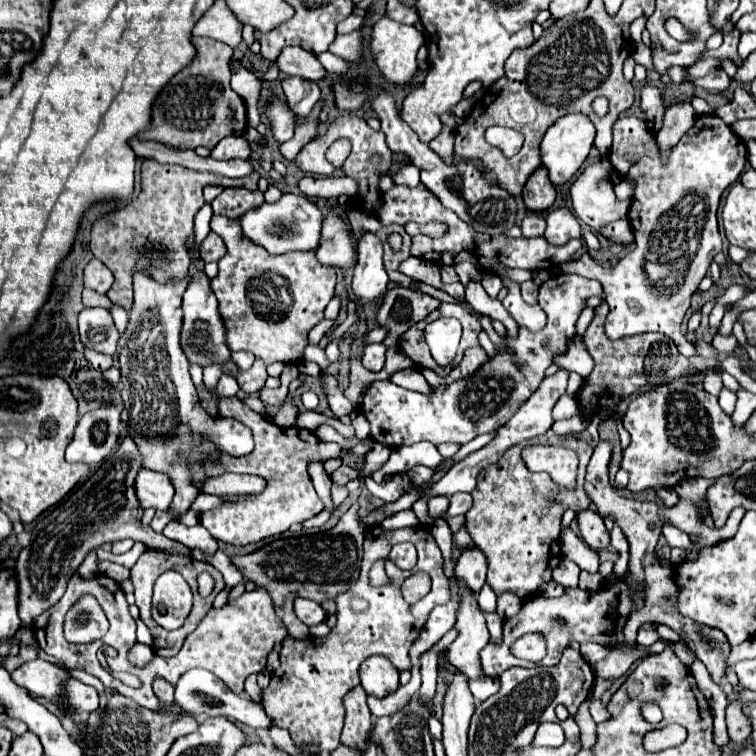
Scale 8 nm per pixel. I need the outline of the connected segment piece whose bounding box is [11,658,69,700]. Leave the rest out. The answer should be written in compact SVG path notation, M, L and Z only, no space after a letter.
M41 658L33 662L23 662L19 668L11 672L11 680L25 690L41 696L47 700L49 688L61 688L61 684L69 678L65 668L57 668Z

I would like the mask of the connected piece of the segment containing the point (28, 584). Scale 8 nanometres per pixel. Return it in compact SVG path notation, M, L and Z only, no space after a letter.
M125 436L117 452L109 456L99 470L95 470L75 492L35 522L31 528L31 544L21 550L15 562L15 572L19 576L19 618L23 626L31 628L43 610L49 610L55 602L59 602L71 574L77 572L85 556L101 544L131 538L147 544L147 548L191 556L187 546L141 524L139 500L135 498L135 474L139 474L141 468L143 462L139 458L139 448L135 448L131 436Z

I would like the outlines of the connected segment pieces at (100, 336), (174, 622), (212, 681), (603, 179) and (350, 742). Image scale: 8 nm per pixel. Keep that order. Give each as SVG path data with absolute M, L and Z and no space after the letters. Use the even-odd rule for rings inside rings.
M85 308L79 314L79 336L85 348L115 354L119 332L105 308Z
M169 570L157 578L153 588L151 616L159 626L163 626L165 630L179 628L179 624L183 624L185 616L191 612L191 604L193 604L191 588L187 586L179 572ZM159 602L167 606L165 616L157 612L156 606Z
M189 670L187 674L183 674L175 686L175 702L189 714L197 716L197 718L207 718L207 716L225 716L237 722L243 722L255 730L263 728L269 730L273 726L271 716L267 716L267 712L263 710L263 706L259 702L253 702L247 696L237 696L233 694L215 674L207 672L207 670Z
M607 156L601 158L601 162L587 166L571 184L571 202L573 202L573 210L575 214L587 224L591 226L595 232L613 222L613 220L626 219L631 205L631 200L617 200L615 192L613 192L613 182L611 182L611 162L607 162Z
M355 686L345 696L345 726L341 734L341 744L359 750L361 754L367 750L369 734L371 734L371 712L365 702L367 694L361 686Z

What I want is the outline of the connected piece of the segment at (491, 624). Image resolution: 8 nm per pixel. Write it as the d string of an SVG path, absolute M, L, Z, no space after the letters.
M483 612L483 616L485 616L485 620L487 620L487 628L489 628L489 634L491 634L491 642L493 642L493 640L499 642L499 640L501 640L501 624L503 624L503 620L499 618L497 612L493 612L493 614Z

